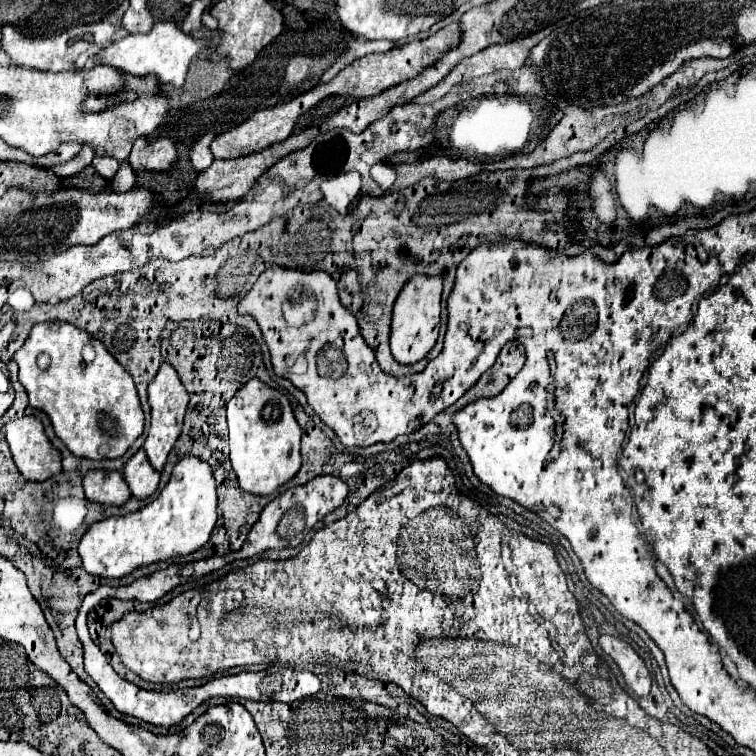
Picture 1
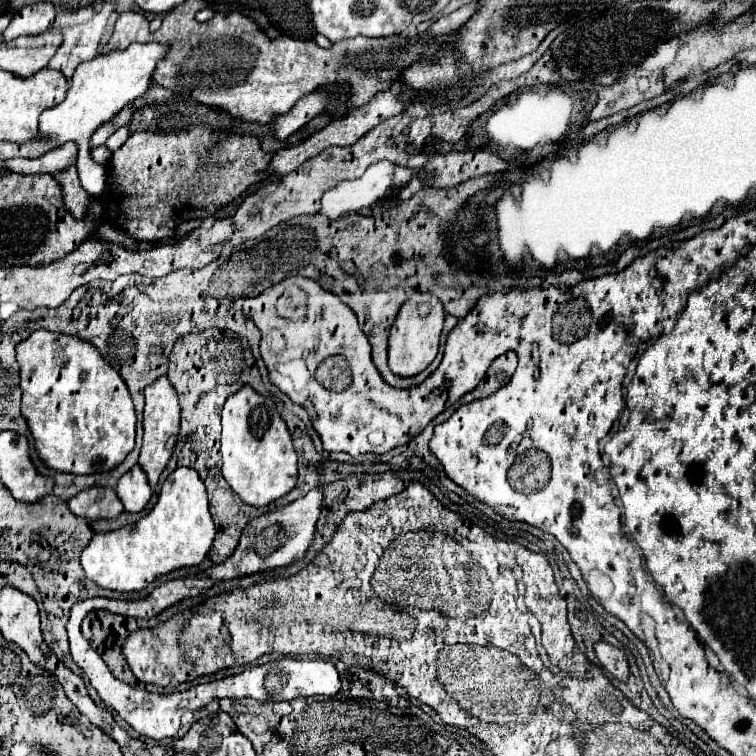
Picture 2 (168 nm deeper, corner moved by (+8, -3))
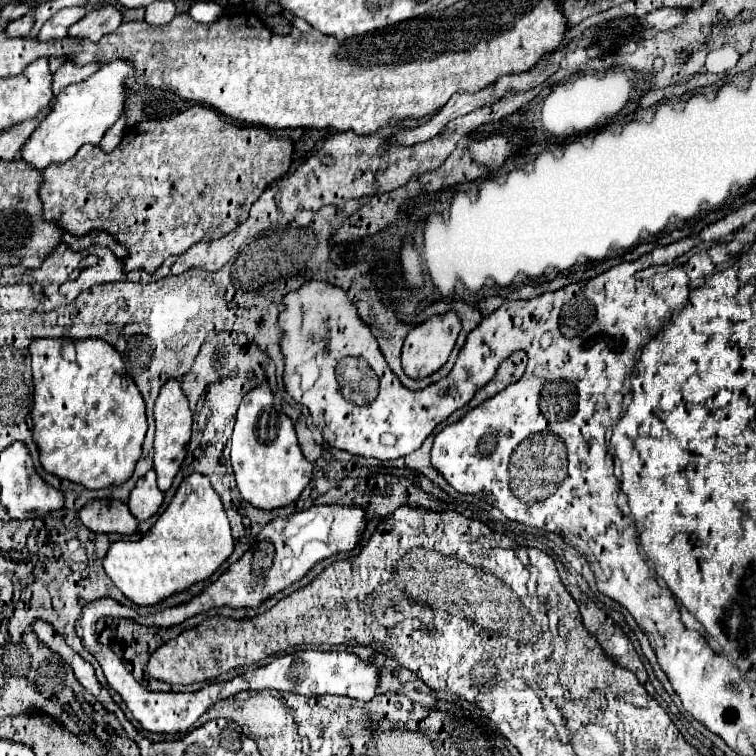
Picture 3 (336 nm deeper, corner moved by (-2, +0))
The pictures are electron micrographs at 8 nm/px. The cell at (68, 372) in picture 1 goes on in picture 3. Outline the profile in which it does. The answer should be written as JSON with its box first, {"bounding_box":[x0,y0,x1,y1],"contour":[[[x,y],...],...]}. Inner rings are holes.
{"bounding_box":[30,339,146,489],"contour":[[[34,339],[30,343],[32,373],[34,373],[34,407],[32,407],[32,439],[40,451],[40,463],[44,471],[80,483],[86,489],[104,489],[110,485],[122,485],[134,473],[136,461],[142,455],[142,441],[146,435],[144,399],[126,373],[120,353],[106,345],[102,339],[76,341],[76,361],[70,363],[60,355],[62,339]]]}

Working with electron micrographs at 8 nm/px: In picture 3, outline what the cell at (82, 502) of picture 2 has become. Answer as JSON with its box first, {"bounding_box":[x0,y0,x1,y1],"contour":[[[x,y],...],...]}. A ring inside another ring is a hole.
{"bounding_box":[78,499,138,535],"contour":[[[114,499],[90,501],[78,515],[84,527],[88,527],[92,533],[132,535],[138,527],[138,521],[130,513],[128,505]]]}

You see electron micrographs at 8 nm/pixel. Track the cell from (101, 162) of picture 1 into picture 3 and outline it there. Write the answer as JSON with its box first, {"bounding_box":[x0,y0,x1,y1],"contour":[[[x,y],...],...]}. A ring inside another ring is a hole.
{"bounding_box":[100,115,126,151],"contour":[[[124,115],[104,133],[104,137],[102,137],[102,141],[100,141],[100,149],[102,151],[112,151],[112,149],[116,149],[116,145],[120,143],[120,139],[122,139],[122,133],[124,133],[124,129],[126,129],[126,119],[124,119]]]}

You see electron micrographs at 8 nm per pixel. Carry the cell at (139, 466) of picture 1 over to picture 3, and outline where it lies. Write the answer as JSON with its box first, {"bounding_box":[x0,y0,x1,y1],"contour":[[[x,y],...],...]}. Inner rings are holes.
{"bounding_box":[128,471,164,521],"contour":[[[148,471],[144,477],[138,479],[136,487],[132,489],[128,507],[138,521],[146,521],[160,509],[162,501],[164,501],[164,495],[156,485],[156,473]]]}

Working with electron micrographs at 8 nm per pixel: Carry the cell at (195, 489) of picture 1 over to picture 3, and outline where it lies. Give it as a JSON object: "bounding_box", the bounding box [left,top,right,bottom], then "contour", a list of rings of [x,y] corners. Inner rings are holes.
{"bounding_box":[104,473,234,605],"contour":[[[194,473],[182,481],[172,503],[140,541],[116,541],[104,557],[104,571],[136,605],[158,605],[162,599],[206,581],[234,551],[228,517],[206,475]]]}

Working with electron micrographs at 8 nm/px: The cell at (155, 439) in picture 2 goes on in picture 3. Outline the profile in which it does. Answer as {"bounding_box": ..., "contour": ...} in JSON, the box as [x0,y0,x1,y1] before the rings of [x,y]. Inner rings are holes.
{"bounding_box":[154,379,192,491],"contour":[[[170,379],[158,395],[154,405],[154,419],[156,419],[156,437],[154,437],[154,471],[158,473],[158,487],[160,491],[168,491],[172,485],[190,443],[192,435],[192,411],[188,407],[188,399],[180,387],[180,381]]]}

